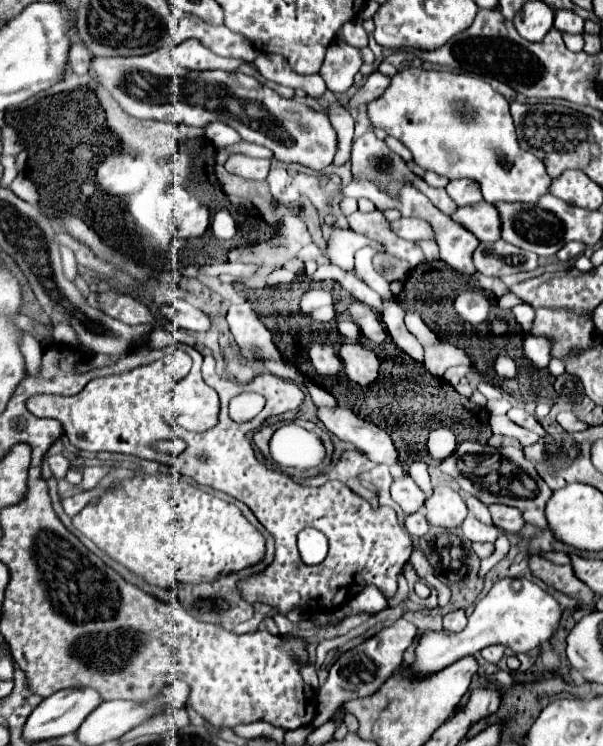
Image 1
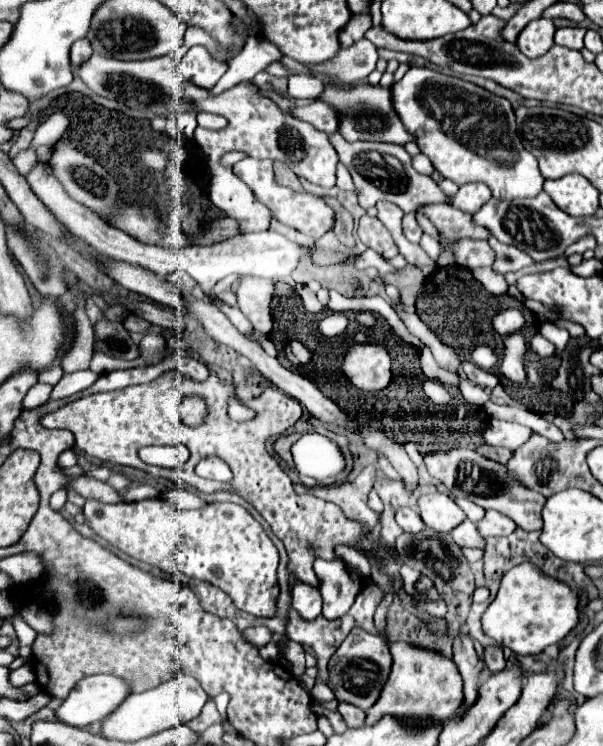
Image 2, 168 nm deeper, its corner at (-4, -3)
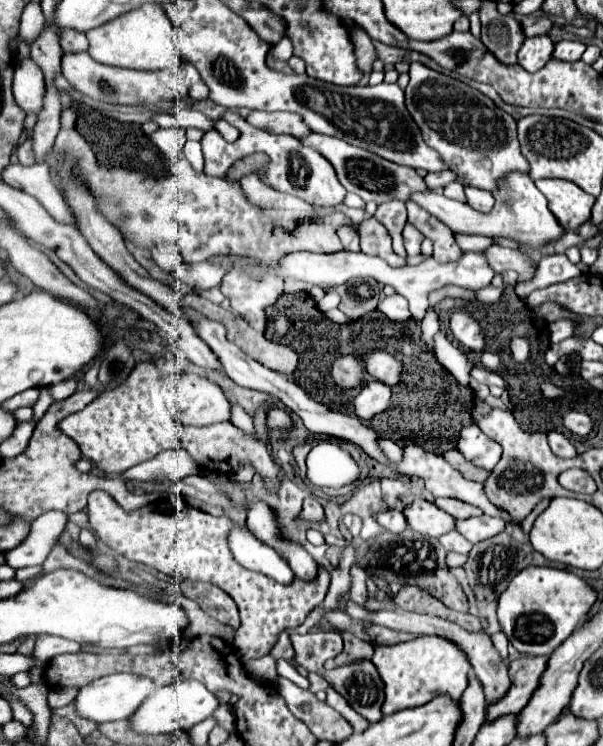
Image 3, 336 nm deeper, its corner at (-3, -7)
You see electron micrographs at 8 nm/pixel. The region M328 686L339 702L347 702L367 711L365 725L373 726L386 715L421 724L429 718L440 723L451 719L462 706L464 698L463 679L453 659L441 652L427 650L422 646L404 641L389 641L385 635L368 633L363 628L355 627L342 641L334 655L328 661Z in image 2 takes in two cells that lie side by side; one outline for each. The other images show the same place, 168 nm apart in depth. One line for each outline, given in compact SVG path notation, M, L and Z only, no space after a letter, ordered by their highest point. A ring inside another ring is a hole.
M359 627L353 628L342 641L328 661L327 680L328 686L339 702L347 702L365 711L376 704L392 667L392 656L387 641L385 635L368 633Z
M387 641L392 656L388 680L376 704L368 709L365 725L373 726L386 715L421 724L429 718L440 723L451 719L462 706L463 679L453 659L441 652L404 641Z

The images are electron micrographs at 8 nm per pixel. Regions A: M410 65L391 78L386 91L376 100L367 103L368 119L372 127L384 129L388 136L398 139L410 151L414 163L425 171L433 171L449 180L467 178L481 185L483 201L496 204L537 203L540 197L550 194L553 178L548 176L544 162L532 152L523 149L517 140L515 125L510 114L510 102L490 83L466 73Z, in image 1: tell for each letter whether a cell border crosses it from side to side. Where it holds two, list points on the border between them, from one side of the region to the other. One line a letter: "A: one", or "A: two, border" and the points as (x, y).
A: one

